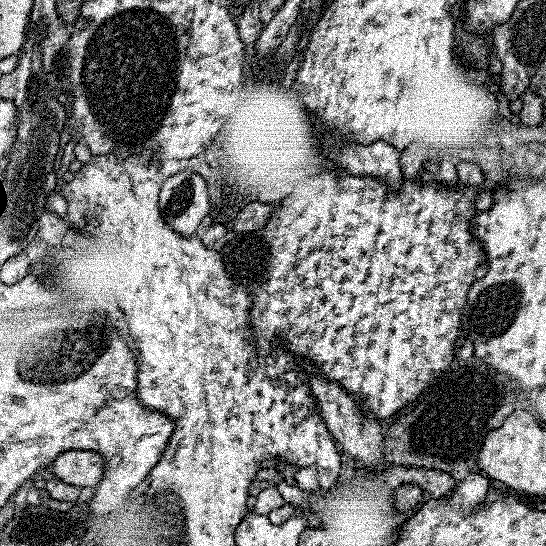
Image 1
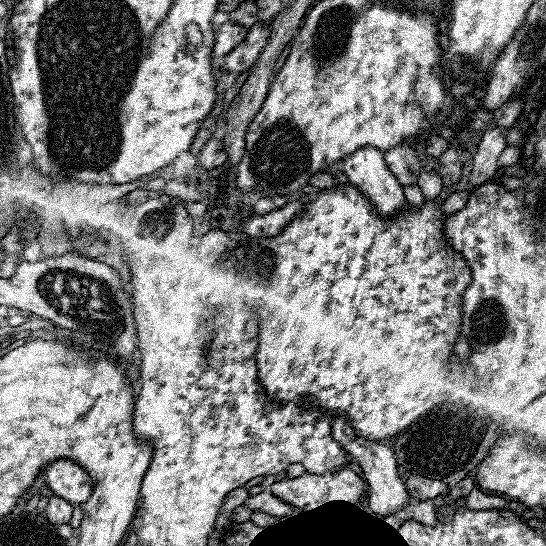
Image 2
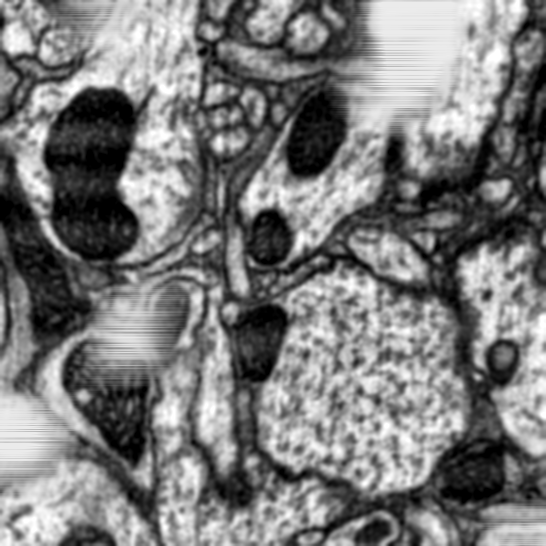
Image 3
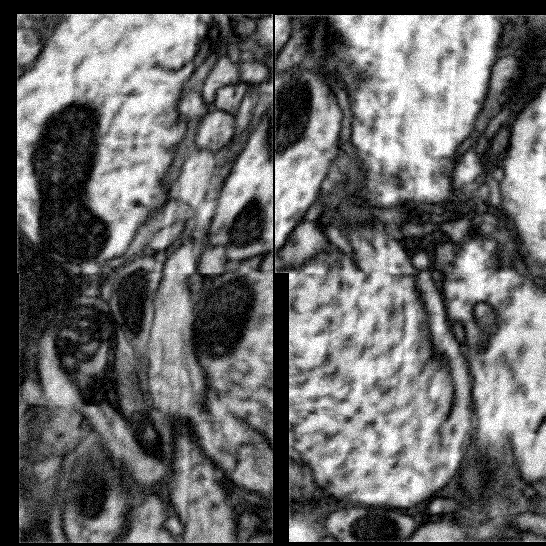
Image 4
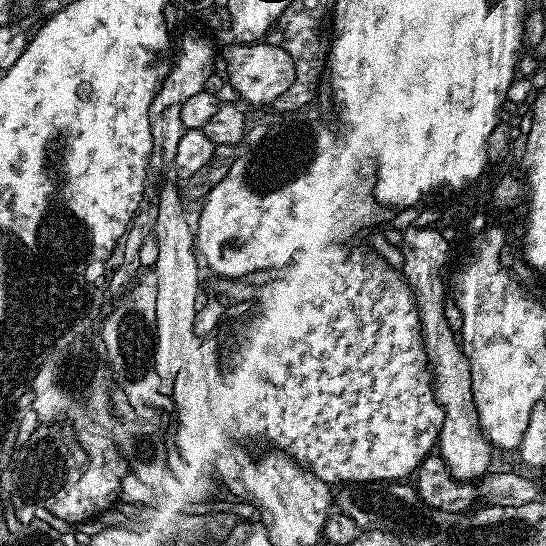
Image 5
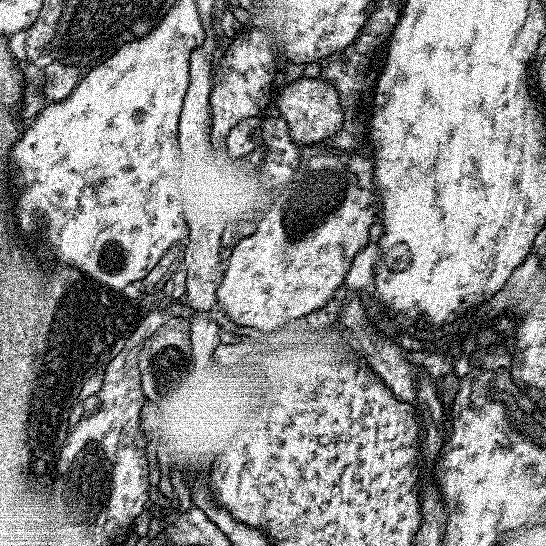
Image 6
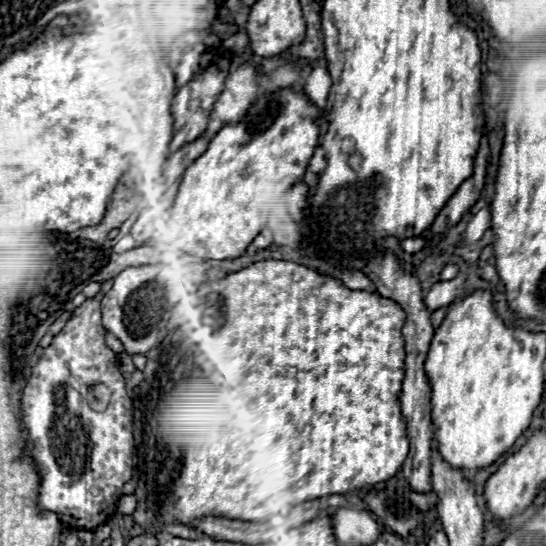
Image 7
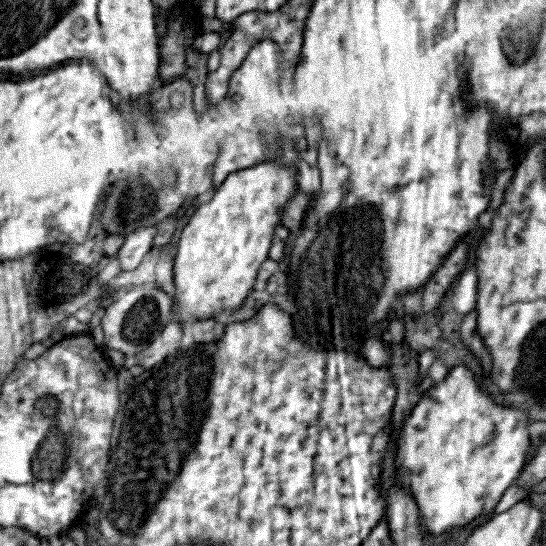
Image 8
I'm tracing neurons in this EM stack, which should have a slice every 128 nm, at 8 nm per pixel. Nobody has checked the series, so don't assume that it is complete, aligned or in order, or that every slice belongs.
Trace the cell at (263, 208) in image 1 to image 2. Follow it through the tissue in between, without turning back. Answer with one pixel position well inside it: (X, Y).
(271, 225)

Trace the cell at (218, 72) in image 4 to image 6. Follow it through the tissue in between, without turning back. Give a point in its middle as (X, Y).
(245, 138)

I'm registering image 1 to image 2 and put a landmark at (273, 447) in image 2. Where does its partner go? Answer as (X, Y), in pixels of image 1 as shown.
(277, 440)

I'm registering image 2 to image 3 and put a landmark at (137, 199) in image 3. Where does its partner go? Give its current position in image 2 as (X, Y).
(127, 126)

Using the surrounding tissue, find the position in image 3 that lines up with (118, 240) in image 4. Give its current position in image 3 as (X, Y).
(143, 246)

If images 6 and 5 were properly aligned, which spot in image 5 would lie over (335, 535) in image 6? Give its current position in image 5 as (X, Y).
(343, 457)

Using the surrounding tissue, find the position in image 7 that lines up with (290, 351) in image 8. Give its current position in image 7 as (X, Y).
(297, 308)

